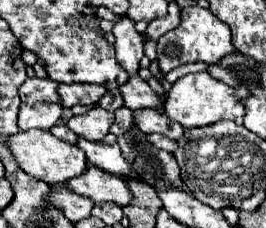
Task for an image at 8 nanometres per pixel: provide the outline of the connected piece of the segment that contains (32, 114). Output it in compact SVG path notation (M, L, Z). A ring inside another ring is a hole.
M51 77L25 79L25 83L19 87L19 129L51 129L59 121L63 105L57 87L59 83Z

